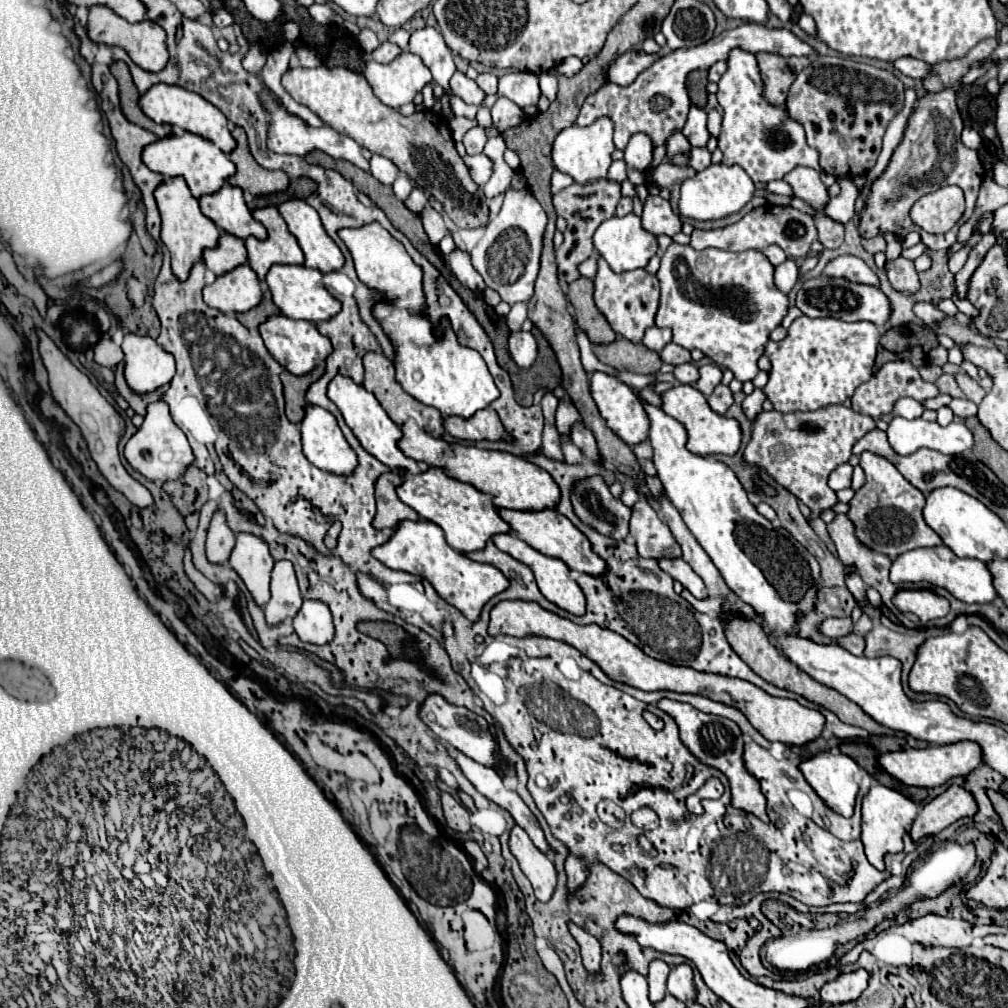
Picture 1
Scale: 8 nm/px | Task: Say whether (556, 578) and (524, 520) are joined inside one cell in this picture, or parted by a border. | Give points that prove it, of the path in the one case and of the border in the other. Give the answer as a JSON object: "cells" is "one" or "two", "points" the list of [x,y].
{"cells":"two","points":[[510,532],[511,535],[526,541],[539,553],[543,553],[547,557],[560,559],[570,568]]}

